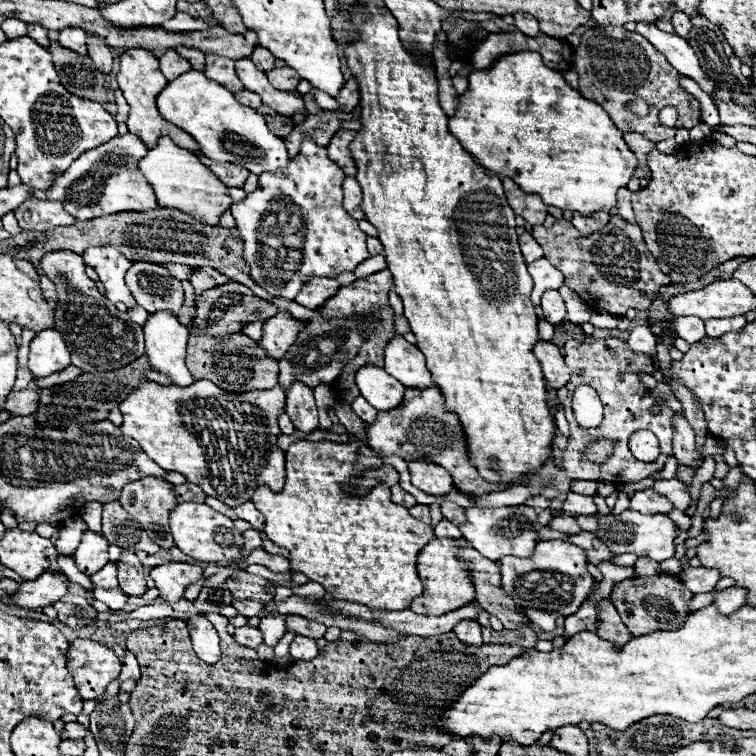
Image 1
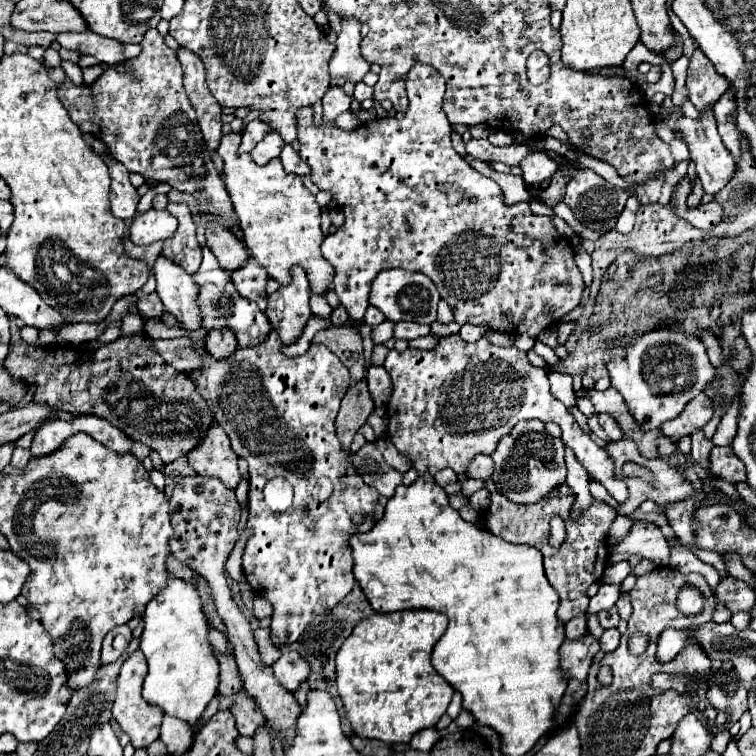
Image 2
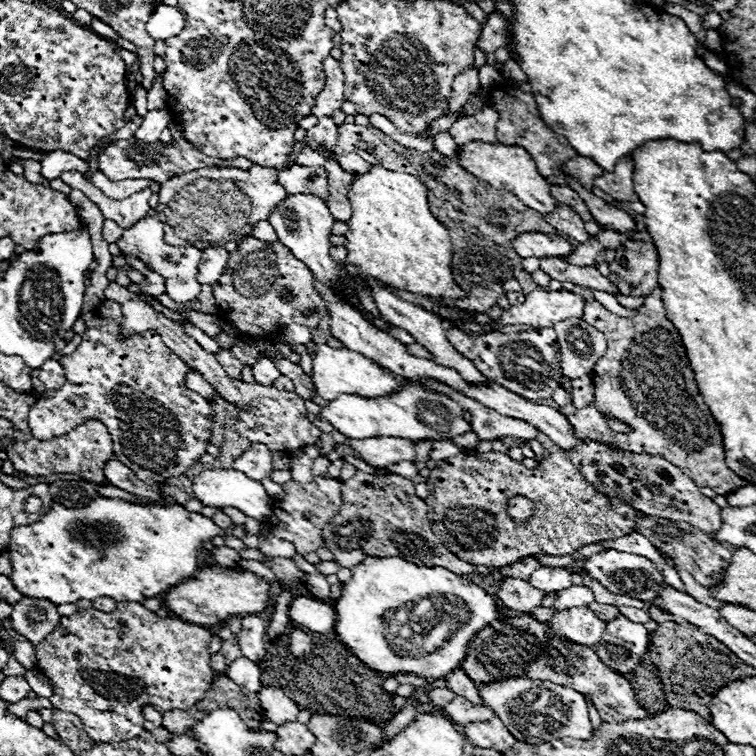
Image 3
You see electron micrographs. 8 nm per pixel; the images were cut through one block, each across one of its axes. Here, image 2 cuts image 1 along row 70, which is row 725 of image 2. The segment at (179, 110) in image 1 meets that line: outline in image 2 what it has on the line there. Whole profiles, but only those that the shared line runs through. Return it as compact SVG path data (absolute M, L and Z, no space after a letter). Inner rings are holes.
M170 576L168 588L148 602L142 622L144 632L140 638L140 650L148 660L148 676L144 680L142 696L148 704L162 708L164 714L184 720L194 732L220 684L220 664L208 640L210 626L196 588L190 582Z

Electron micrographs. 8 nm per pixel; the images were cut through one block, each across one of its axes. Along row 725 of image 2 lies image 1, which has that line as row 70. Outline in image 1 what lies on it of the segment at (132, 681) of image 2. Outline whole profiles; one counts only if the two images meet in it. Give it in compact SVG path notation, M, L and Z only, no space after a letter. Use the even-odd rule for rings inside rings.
M126 48L120 54L120 72L116 76L120 90L124 92L124 98L130 104L130 114L128 114L128 130L132 134L136 134L148 148L154 148L160 136L170 136L180 148L198 152L198 144L196 140L192 140L192 136L188 136L184 130L176 128L174 124L170 124L168 120L164 120L158 110L156 110L156 94L160 92L160 88L164 88L168 84L168 80L162 76L160 68L158 68L158 60L154 58L154 54L150 50L144 48Z

